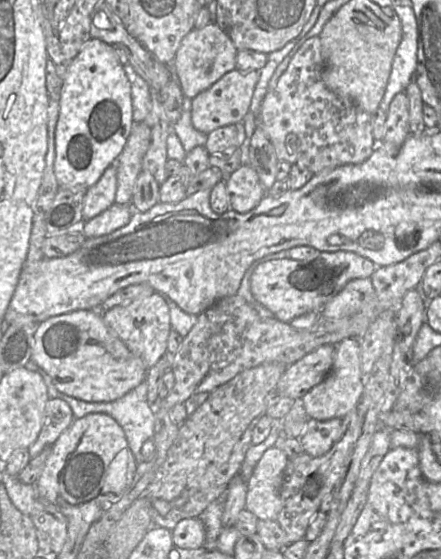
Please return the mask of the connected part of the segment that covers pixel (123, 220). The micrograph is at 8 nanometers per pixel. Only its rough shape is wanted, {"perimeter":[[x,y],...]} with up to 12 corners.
{"perimeter":[[116,203],[84,220],[87,238],[107,235],[128,224],[131,206]]}

